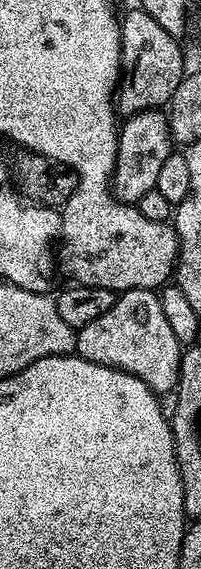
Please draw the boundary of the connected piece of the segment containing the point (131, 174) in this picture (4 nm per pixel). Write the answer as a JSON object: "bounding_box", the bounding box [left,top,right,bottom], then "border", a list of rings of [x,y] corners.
{"bounding_box":[111,110,173,205],"border":[[[146,110],[132,114],[119,127],[119,144],[115,153],[115,170],[111,174],[111,189],[120,202],[136,205],[145,193],[156,186],[158,173],[173,153],[168,115],[162,110]]]}

